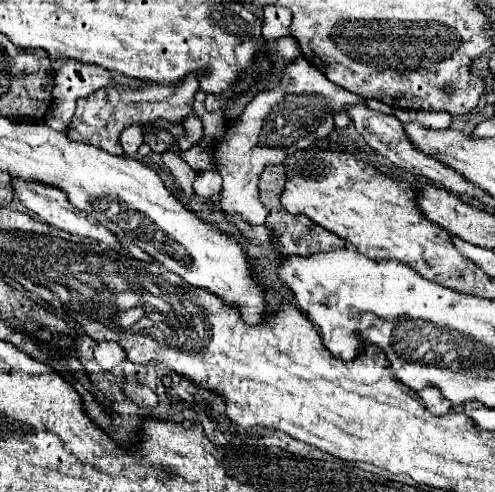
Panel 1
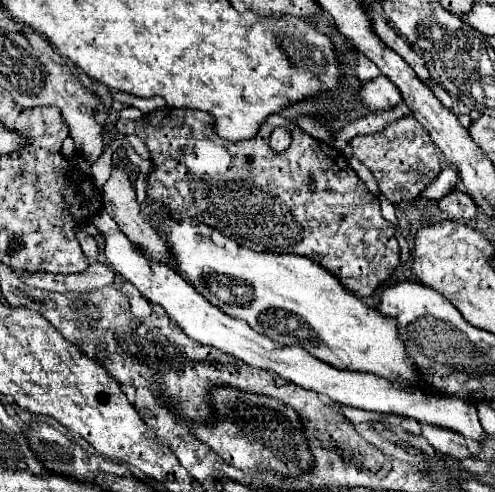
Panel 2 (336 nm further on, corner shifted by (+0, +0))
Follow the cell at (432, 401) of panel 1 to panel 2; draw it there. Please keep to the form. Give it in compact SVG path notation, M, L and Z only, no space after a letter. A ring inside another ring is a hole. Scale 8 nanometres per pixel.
M420 424L422 426L422 436L430 442L430 446L444 456L452 456L458 460L464 460L470 456L466 448L466 440L458 432L448 432L446 428L436 428L430 424Z

